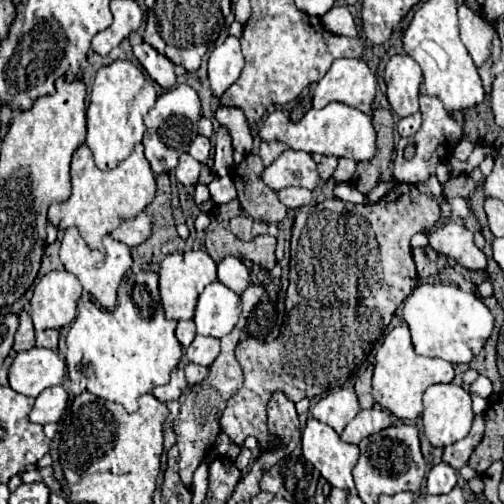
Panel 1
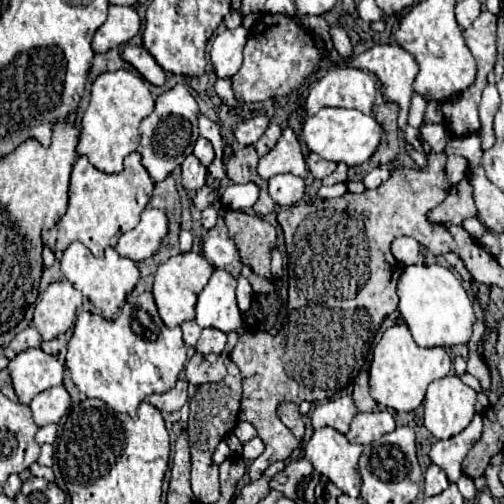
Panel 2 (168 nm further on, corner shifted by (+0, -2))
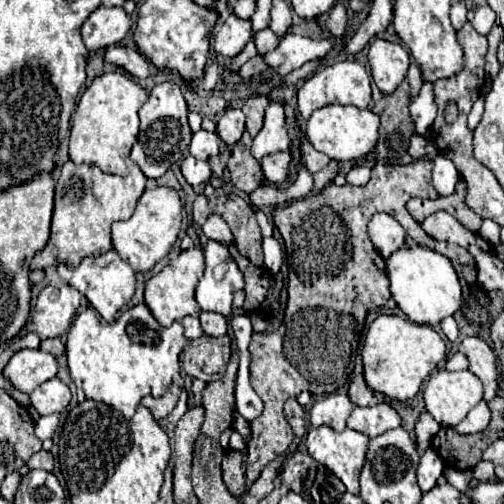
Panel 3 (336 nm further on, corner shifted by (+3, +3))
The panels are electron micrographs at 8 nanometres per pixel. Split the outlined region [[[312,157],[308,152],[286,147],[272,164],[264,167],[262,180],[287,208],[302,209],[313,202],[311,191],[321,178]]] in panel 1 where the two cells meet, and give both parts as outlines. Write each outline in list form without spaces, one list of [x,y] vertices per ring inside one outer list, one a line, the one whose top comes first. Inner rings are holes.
[[[286,147],[272,164],[264,167],[262,180],[273,191],[291,186],[308,188],[312,191],[321,179],[318,175],[317,163],[312,157],[308,152]]]
[[[291,186],[280,189],[276,191],[276,196],[278,200],[287,206],[287,208],[302,209],[302,207],[307,207],[313,202],[312,192],[308,188]]]

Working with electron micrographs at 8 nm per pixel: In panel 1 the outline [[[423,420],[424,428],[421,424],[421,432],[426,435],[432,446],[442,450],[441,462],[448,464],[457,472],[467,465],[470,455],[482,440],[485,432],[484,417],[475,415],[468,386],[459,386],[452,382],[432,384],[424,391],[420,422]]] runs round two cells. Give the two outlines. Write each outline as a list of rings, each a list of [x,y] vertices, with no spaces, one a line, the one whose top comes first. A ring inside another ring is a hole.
[[[438,383],[428,386],[423,395],[423,412],[420,422],[424,420],[424,428],[421,424],[421,432],[432,443],[432,446],[443,450],[445,446],[463,440],[469,433],[474,419],[473,403],[468,386]]]
[[[474,415],[473,424],[469,433],[463,440],[445,446],[441,451],[441,462],[448,464],[454,470],[460,471],[467,465],[470,455],[482,440],[485,432],[485,420],[483,415]]]

